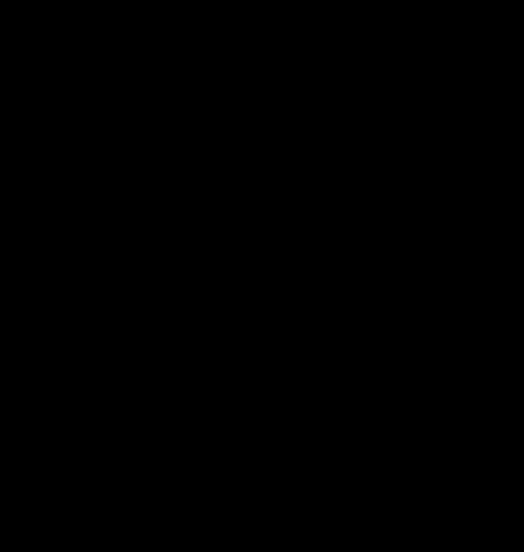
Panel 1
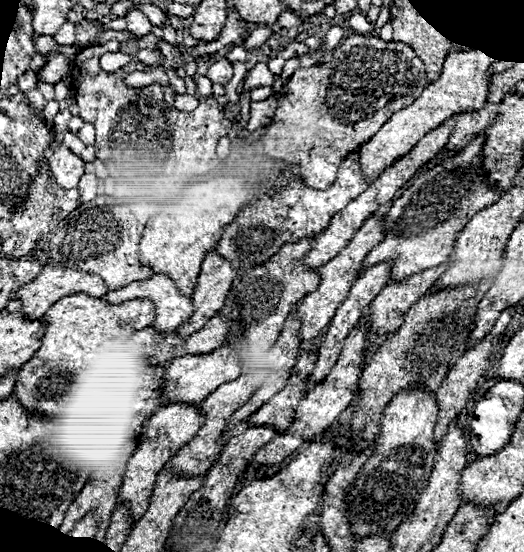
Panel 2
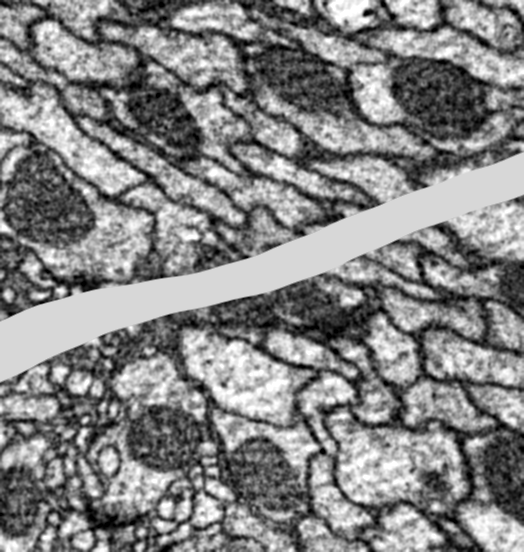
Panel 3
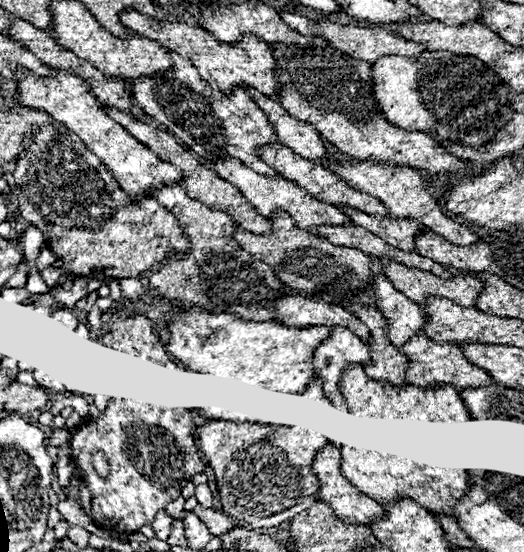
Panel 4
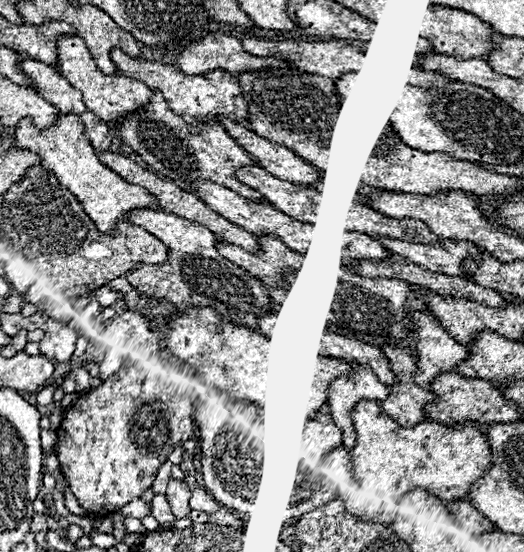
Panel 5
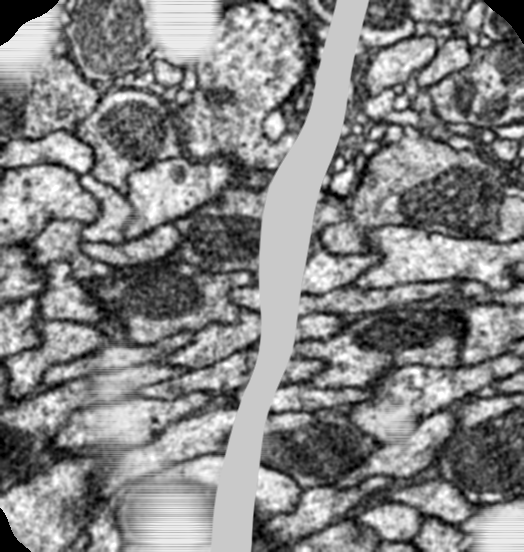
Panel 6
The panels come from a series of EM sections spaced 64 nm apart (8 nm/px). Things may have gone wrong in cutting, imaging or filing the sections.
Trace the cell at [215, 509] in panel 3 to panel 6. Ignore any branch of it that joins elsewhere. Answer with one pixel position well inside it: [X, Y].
[167, 74]

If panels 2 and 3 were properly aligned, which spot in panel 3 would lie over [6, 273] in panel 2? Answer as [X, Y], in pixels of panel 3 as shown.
[323, 551]

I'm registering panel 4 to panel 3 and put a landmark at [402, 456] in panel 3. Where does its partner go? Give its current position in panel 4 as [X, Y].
[401, 407]

